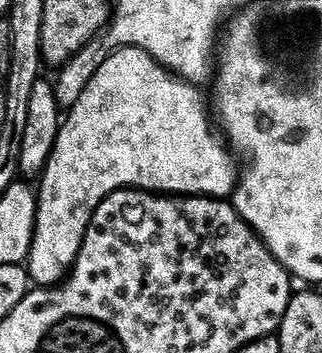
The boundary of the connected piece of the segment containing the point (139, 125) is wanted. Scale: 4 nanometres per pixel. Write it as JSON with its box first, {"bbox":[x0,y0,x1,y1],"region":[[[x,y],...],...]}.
{"bbox":[24,48,240,286],"region":[[[118,48],[112,54],[108,54],[108,58],[104,58],[104,62],[100,62],[96,74],[92,74],[92,78],[88,78],[88,86],[84,86],[84,90],[80,90],[80,98],[76,98],[73,106],[61,117],[56,142],[52,146],[48,162],[36,184],[38,205],[34,215],[34,233],[24,261],[31,281],[35,285],[54,286],[66,279],[67,272],[74,265],[74,259],[80,250],[80,242],[84,238],[86,227],[96,210],[96,206],[108,193],[114,192],[118,188],[129,186],[131,188],[141,188],[144,192],[157,192],[171,196],[217,196],[226,198],[233,193],[234,185],[238,183],[240,168],[237,163],[234,165],[234,160],[236,161],[235,153],[228,147],[223,133],[217,127],[212,126],[212,112],[208,107],[207,97],[205,100],[198,88],[201,87],[195,86],[189,80],[182,79],[181,76],[174,75],[139,48]]]}

